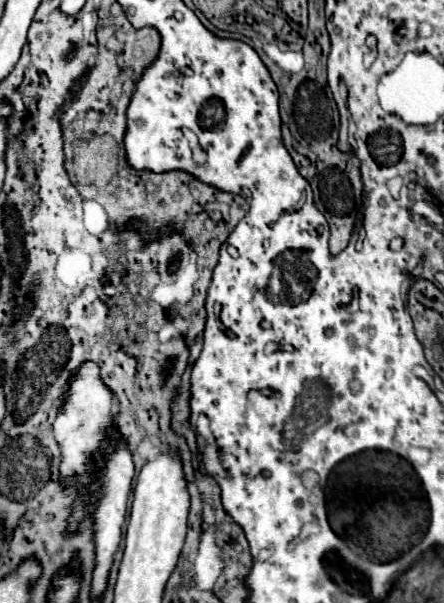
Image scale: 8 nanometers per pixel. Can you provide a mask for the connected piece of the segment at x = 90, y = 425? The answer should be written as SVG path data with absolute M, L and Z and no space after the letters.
M85 362L79 374L71 380L69 392L65 394L61 414L55 420L55 438L61 444L63 460L61 460L61 474L71 476L75 472L91 472L91 452L97 450L103 430L111 426L111 412L113 412L113 398L111 392L99 380L99 368L93 362Z

